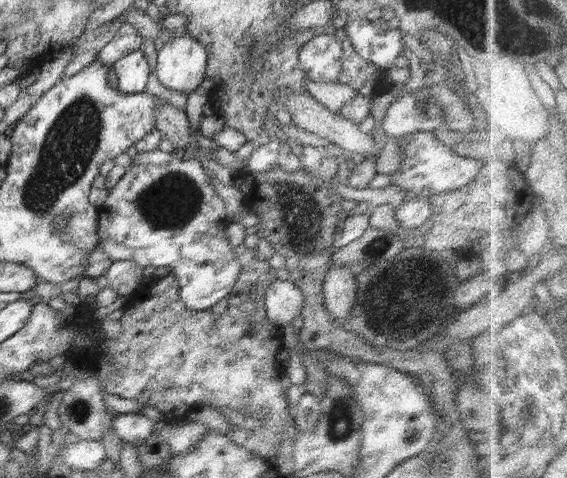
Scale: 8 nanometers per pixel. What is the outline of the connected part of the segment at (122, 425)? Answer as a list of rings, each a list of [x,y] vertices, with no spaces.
[[[141,413],[117,414],[112,421],[113,429],[122,442],[134,446],[155,433],[154,424],[155,421]]]

